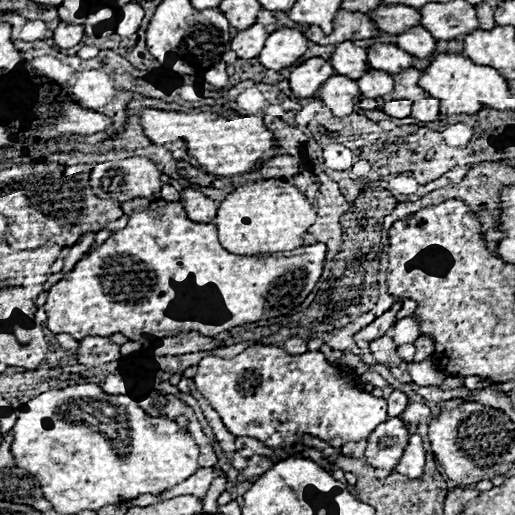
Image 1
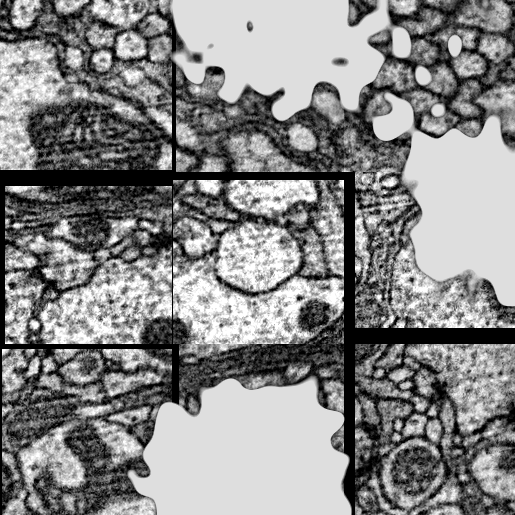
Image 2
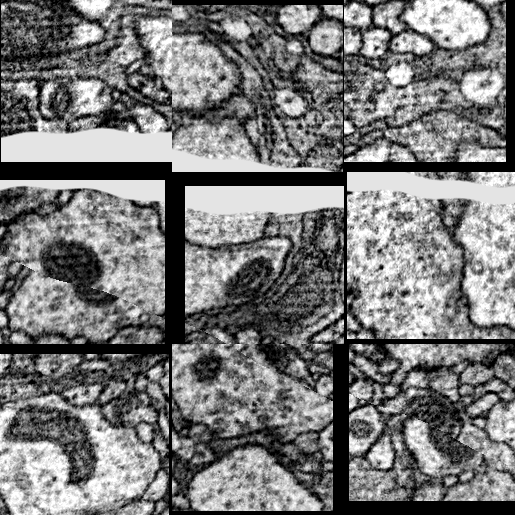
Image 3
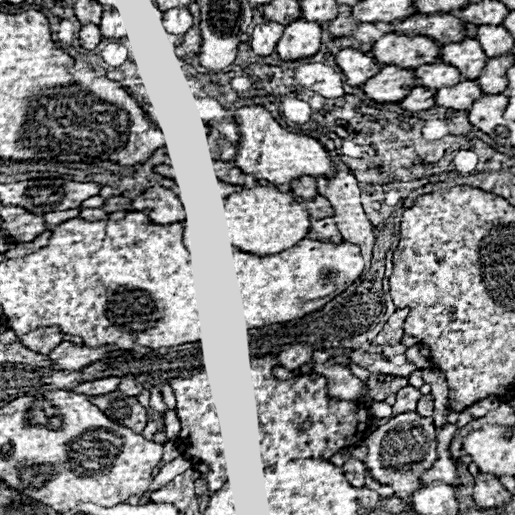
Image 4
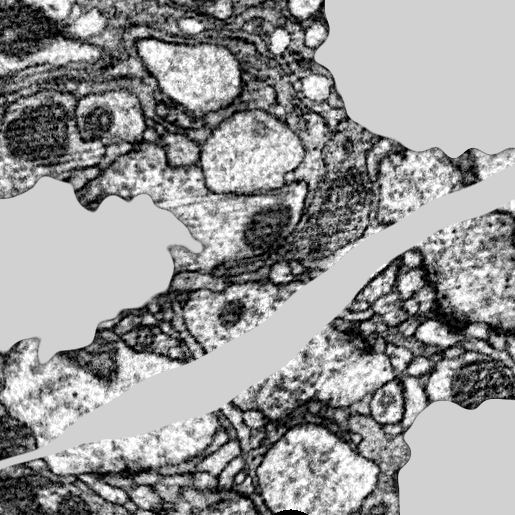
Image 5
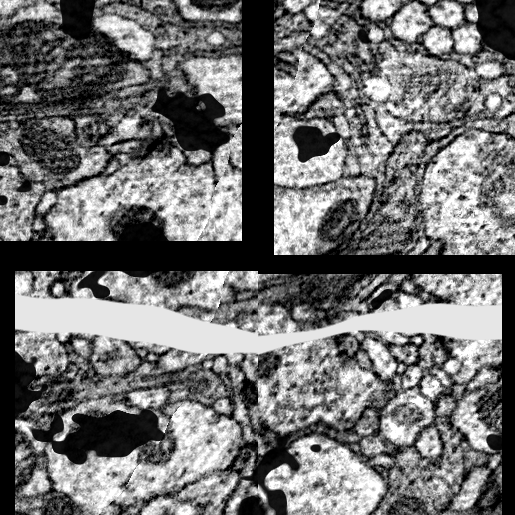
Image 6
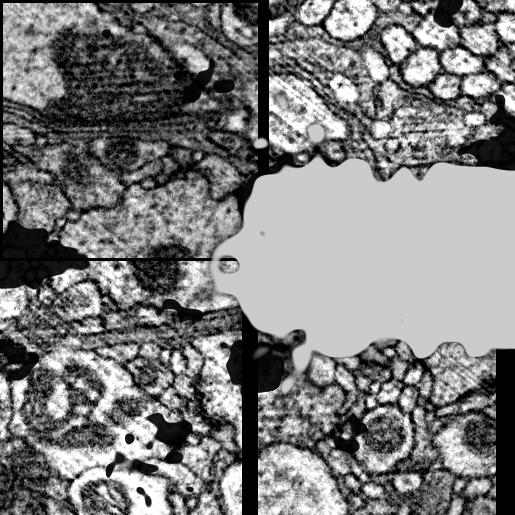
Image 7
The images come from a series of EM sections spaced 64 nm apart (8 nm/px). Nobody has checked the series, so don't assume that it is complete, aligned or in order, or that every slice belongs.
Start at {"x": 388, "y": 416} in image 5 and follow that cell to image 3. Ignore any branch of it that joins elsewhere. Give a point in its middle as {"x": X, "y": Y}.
{"x": 355, "y": 435}

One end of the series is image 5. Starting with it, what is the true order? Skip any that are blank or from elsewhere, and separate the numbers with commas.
5, 1, 3, 6, 7, 2, 4

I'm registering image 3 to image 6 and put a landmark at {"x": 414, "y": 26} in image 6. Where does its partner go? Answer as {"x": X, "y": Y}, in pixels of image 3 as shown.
{"x": 334, "y": 41}

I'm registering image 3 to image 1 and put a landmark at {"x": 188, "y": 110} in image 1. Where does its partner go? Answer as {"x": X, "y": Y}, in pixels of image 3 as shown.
{"x": 172, "y": 31}

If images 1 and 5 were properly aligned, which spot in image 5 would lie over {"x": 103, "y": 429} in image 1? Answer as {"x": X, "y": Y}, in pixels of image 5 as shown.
{"x": 92, "y": 367}

